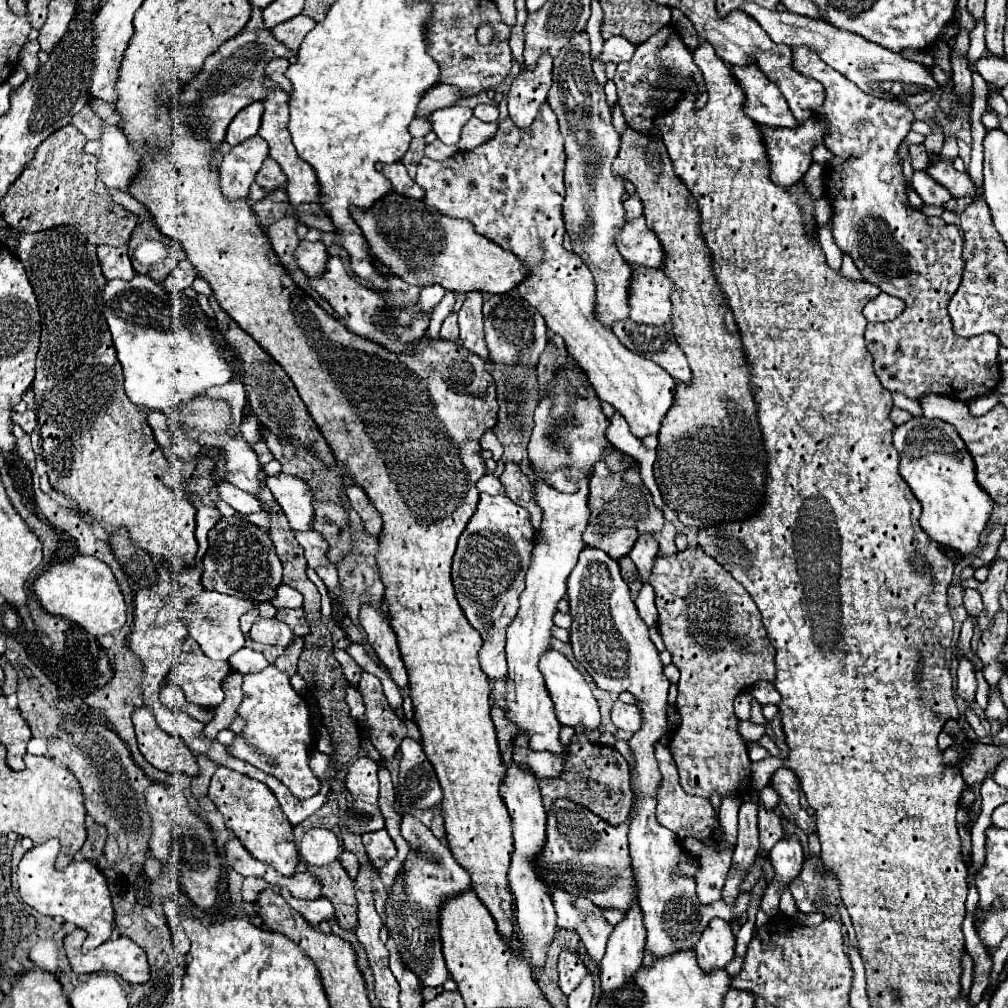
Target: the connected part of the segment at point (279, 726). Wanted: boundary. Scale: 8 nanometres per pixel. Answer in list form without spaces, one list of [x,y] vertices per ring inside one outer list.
[[[268,666],[258,674],[244,676],[244,700],[238,714],[248,722],[244,732],[236,736],[228,752],[258,770],[278,778],[296,798],[312,798],[320,792],[320,780],[308,768],[308,758],[314,750],[314,726],[310,720],[310,710],[306,700],[296,694],[290,686],[288,674],[280,672],[276,666]]]

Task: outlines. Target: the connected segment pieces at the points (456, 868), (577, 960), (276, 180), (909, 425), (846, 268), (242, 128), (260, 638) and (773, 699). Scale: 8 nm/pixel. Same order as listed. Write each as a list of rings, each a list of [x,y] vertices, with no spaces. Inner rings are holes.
[[[404,814],[400,832],[414,848],[414,854],[410,854],[404,860],[408,868],[406,872],[400,872],[392,892],[388,892],[386,926],[400,948],[406,968],[410,968],[424,982],[424,986],[436,988],[448,980],[448,968],[444,964],[442,946],[440,946],[438,906],[442,904],[444,898],[466,890],[470,886],[470,878],[468,878],[468,870],[464,870],[452,856],[448,844],[436,838],[430,832],[430,828],[426,828],[412,814]]]
[[[566,948],[564,952],[560,952],[558,972],[560,972],[560,988],[568,996],[580,984],[580,980],[586,976],[588,970],[586,970],[580,954],[576,950]]]
[[[264,158],[264,164],[256,174],[256,182],[270,192],[274,188],[284,188],[286,178],[284,178],[284,172],[280,170],[280,166],[274,158]]]
[[[912,418],[894,428],[894,446],[900,454],[900,476],[922,504],[920,524],[926,534],[942,546],[972,554],[990,522],[994,502],[976,482],[976,464],[968,456],[962,438],[942,420]]]
[[[842,253],[842,265],[840,270],[842,270],[842,274],[844,274],[846,278],[850,278],[850,280],[856,280],[858,282],[864,280],[863,276],[856,268],[853,259],[845,253]]]
[[[262,100],[248,104],[248,108],[240,110],[240,114],[236,114],[236,118],[230,122],[226,130],[226,142],[230,146],[236,146],[238,142],[254,136],[260,128],[260,114],[264,114]]]
[[[258,618],[248,636],[262,644],[288,646],[290,638],[292,638],[292,630],[278,618]]]
[[[756,682],[752,688],[752,696],[764,704],[780,704],[780,694],[772,682]]]

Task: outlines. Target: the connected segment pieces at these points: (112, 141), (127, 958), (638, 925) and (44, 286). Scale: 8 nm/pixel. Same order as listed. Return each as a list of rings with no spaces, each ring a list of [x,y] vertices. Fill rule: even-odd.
[[[104,122],[96,162],[98,178],[108,188],[126,190],[130,180],[138,172],[140,156],[130,148],[124,132],[118,126]]]
[[[76,928],[72,934],[68,934],[64,938],[64,948],[66,948],[66,954],[68,954],[68,960],[70,960],[70,966],[74,972],[78,974],[92,974],[92,972],[114,972],[118,976],[122,976],[126,982],[130,984],[144,984],[148,982],[150,978],[150,964],[148,964],[148,958],[146,958],[146,952],[136,944],[132,942],[130,938],[126,936],[120,936],[116,940],[108,940],[104,944],[100,944],[98,948],[94,948],[92,952],[88,954],[82,954],[80,952],[80,946],[86,938],[86,932]]]
[[[634,902],[624,920],[614,928],[606,954],[600,962],[600,986],[602,992],[612,992],[630,982],[636,970],[642,966],[646,942],[646,928],[642,924],[640,906]]]
[[[54,226],[36,234],[28,234],[22,232],[18,234],[18,246],[16,246],[16,256],[20,258],[20,262],[24,264],[30,284],[34,288],[34,294],[38,298],[38,306],[40,306],[40,316],[42,316],[42,342],[40,342],[40,350],[38,350],[38,358],[36,358],[36,378],[34,378],[34,396],[36,396],[36,404],[38,404],[38,424],[40,424],[40,438],[42,438],[42,450],[44,450],[44,460],[46,460],[46,468],[48,468],[48,478],[54,490],[58,490],[60,494],[74,498],[78,502],[80,508],[88,510],[102,526],[104,530],[110,534],[116,526],[124,526],[130,532],[130,538],[144,546],[144,550],[152,556],[166,556],[168,560],[176,560],[182,566],[190,566],[194,562],[194,556],[198,552],[198,544],[196,544],[196,508],[190,500],[186,500],[184,496],[178,496],[176,492],[172,492],[172,488],[164,486],[162,476],[168,468],[170,462],[164,456],[162,448],[156,444],[152,428],[148,426],[148,412],[142,406],[136,406],[128,400],[126,392],[124,392],[124,384],[122,384],[122,370],[112,346],[112,338],[108,334],[108,324],[104,322],[104,314],[102,314],[102,290],[106,286],[106,278],[100,270],[100,262],[96,258],[96,246],[92,246],[84,236],[80,236],[76,232],[74,226]]]

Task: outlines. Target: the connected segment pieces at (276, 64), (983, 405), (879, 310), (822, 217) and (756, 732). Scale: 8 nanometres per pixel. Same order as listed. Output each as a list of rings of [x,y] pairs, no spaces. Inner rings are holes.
[[[274,58],[274,60],[270,60],[268,66],[266,66],[266,70],[268,70],[266,76],[268,76],[272,82],[276,82],[286,94],[292,94],[292,84],[290,84],[288,78],[286,78],[288,66],[290,66],[290,62],[288,62],[286,58]]]
[[[993,391],[989,395],[981,396],[977,400],[968,402],[967,406],[973,416],[982,416],[999,403],[1000,396],[999,392]]]
[[[880,292],[874,300],[870,300],[864,306],[864,316],[870,322],[886,322],[886,320],[894,320],[896,316],[900,316],[904,312],[904,300],[894,298],[890,294]]]
[[[824,196],[816,202],[816,222],[818,226],[824,226],[826,220],[828,220],[828,214],[830,214],[830,202],[824,200]]]
[[[744,722],[742,728],[740,728],[740,732],[746,738],[746,742],[752,744],[752,742],[760,740],[766,734],[766,726],[764,724],[754,724],[754,722]]]

